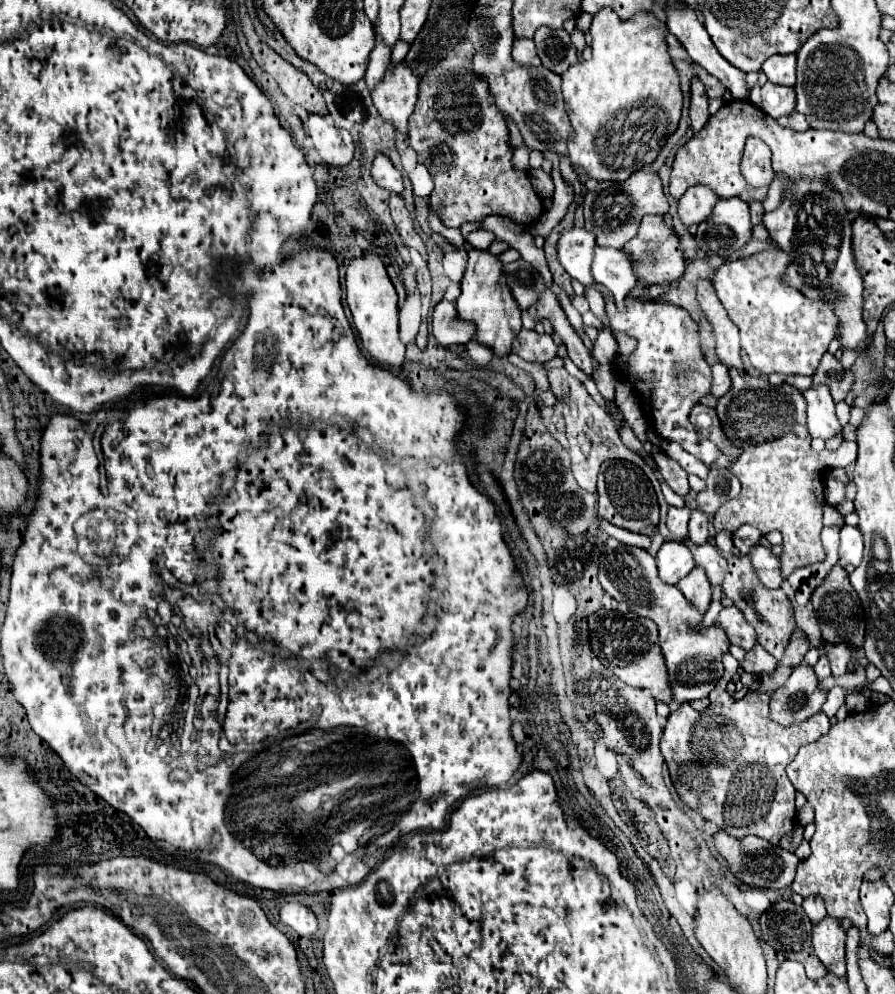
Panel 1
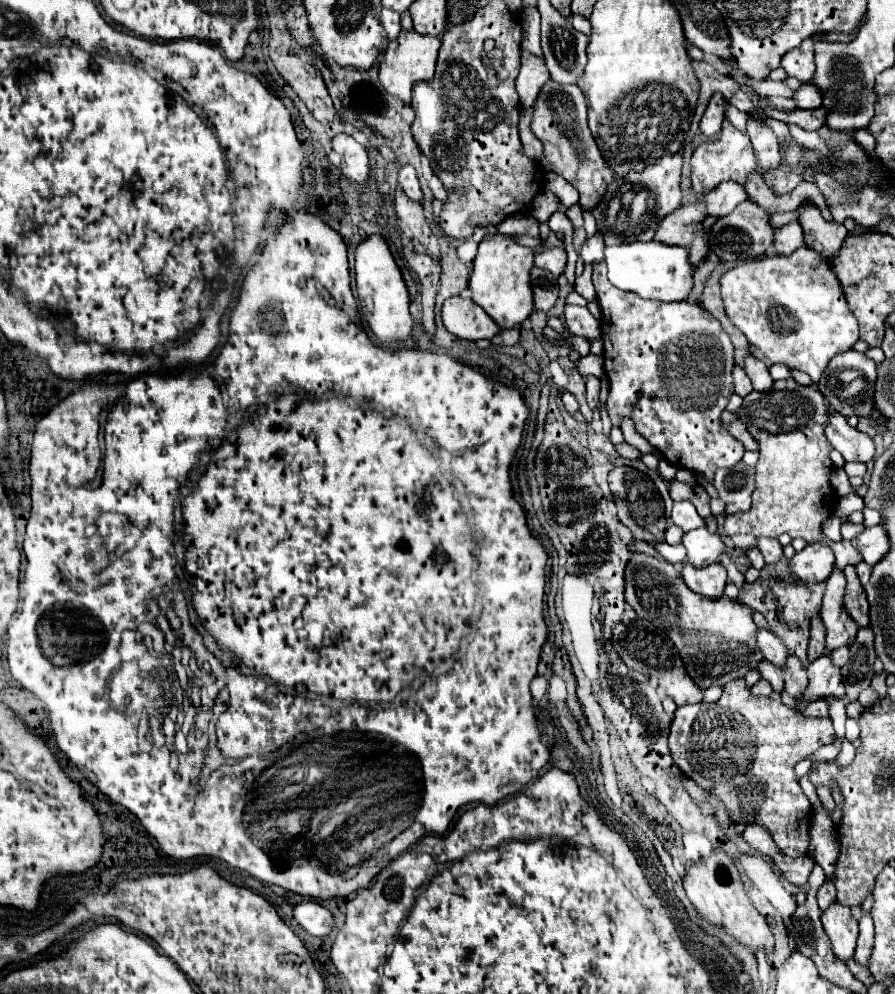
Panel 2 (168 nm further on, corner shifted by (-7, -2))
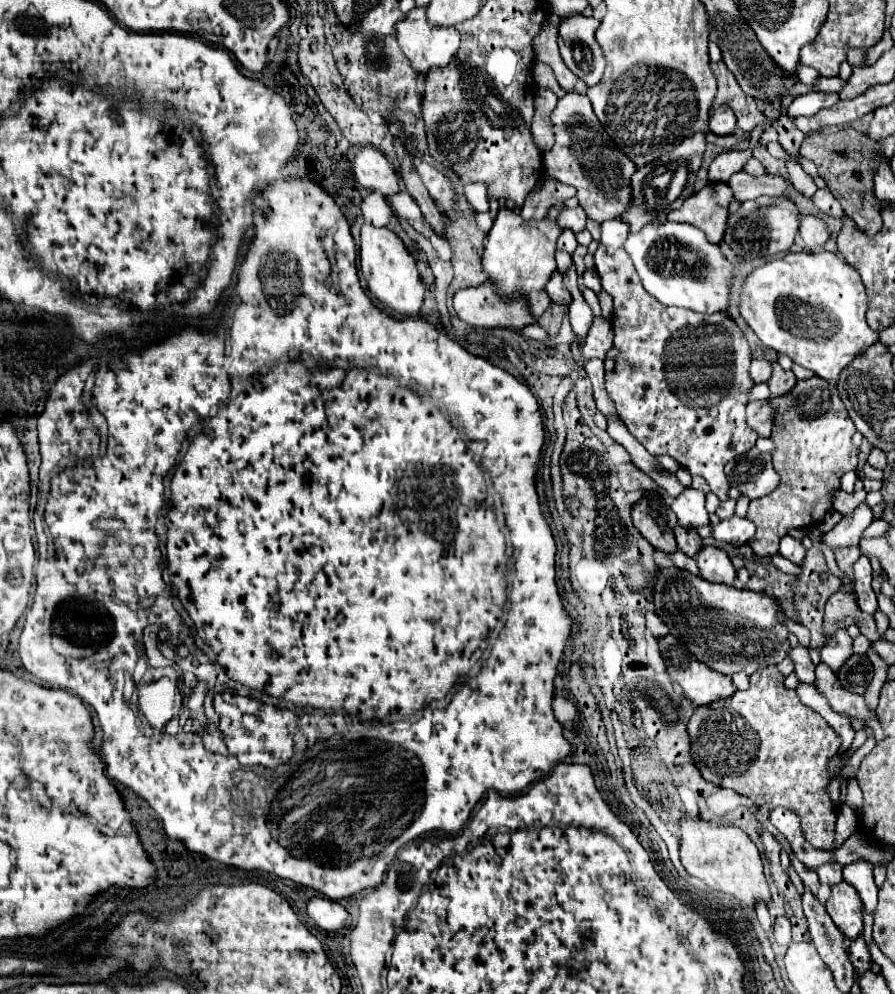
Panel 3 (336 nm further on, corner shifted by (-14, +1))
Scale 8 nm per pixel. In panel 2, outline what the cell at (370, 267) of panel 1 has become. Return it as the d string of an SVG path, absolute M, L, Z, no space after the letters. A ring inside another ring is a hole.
M369 236L357 246L355 280L357 280L357 296L361 302L361 314L367 320L375 338L379 342L395 342L409 338L413 330L413 318L409 314L409 292L389 252L389 246L381 236Z

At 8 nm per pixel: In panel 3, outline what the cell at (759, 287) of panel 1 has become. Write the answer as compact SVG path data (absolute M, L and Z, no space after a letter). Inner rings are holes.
M786 253L768 261L748 275L740 301L742 317L766 347L788 355L826 381L838 381L842 369L878 341L878 331L872 331L866 323L866 309L866 289L858 271L832 253Z

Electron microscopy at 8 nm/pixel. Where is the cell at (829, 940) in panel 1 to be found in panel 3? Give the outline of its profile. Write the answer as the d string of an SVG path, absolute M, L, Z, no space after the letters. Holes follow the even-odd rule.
M842 881L832 887L832 895L826 901L828 915L842 929L848 939L856 939L862 933L862 901L850 883Z

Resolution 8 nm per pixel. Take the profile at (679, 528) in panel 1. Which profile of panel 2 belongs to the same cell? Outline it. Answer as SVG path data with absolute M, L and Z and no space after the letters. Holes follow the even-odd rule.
M675 502L673 504L673 512L671 512L671 520L683 532L689 532L689 530L705 526L705 520L697 514L697 510L695 510L695 506L691 502Z

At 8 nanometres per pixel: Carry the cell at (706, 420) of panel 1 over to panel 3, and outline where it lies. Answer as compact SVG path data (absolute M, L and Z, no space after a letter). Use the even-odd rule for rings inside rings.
M770 399L750 401L746 407L746 417L748 425L752 425L752 429L756 429L760 437L770 437L776 419L776 409L770 405Z

